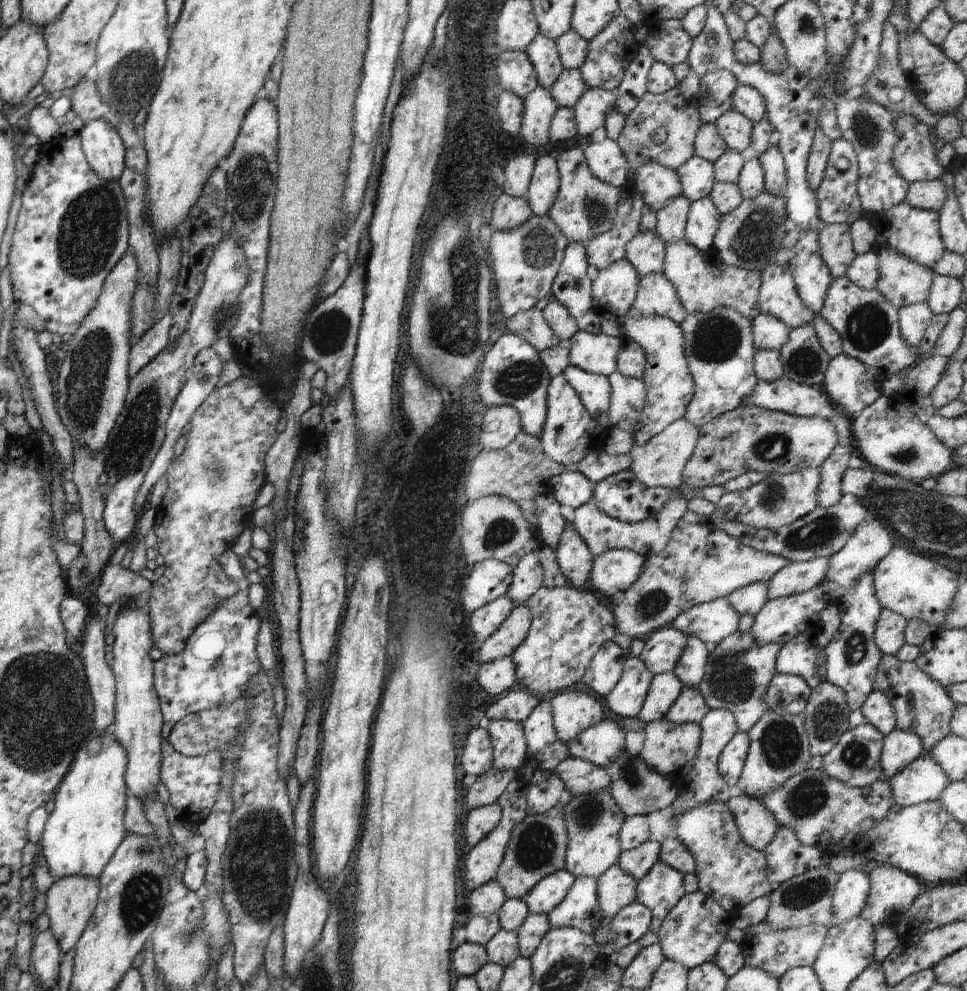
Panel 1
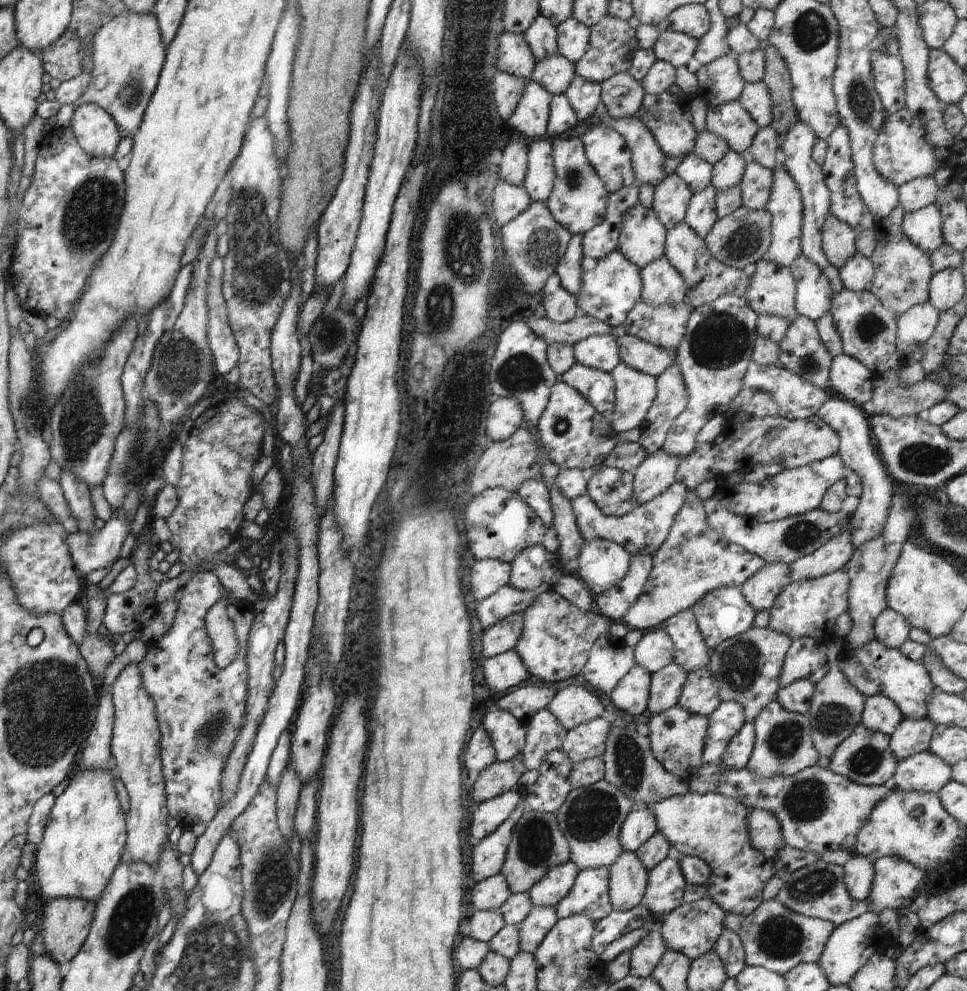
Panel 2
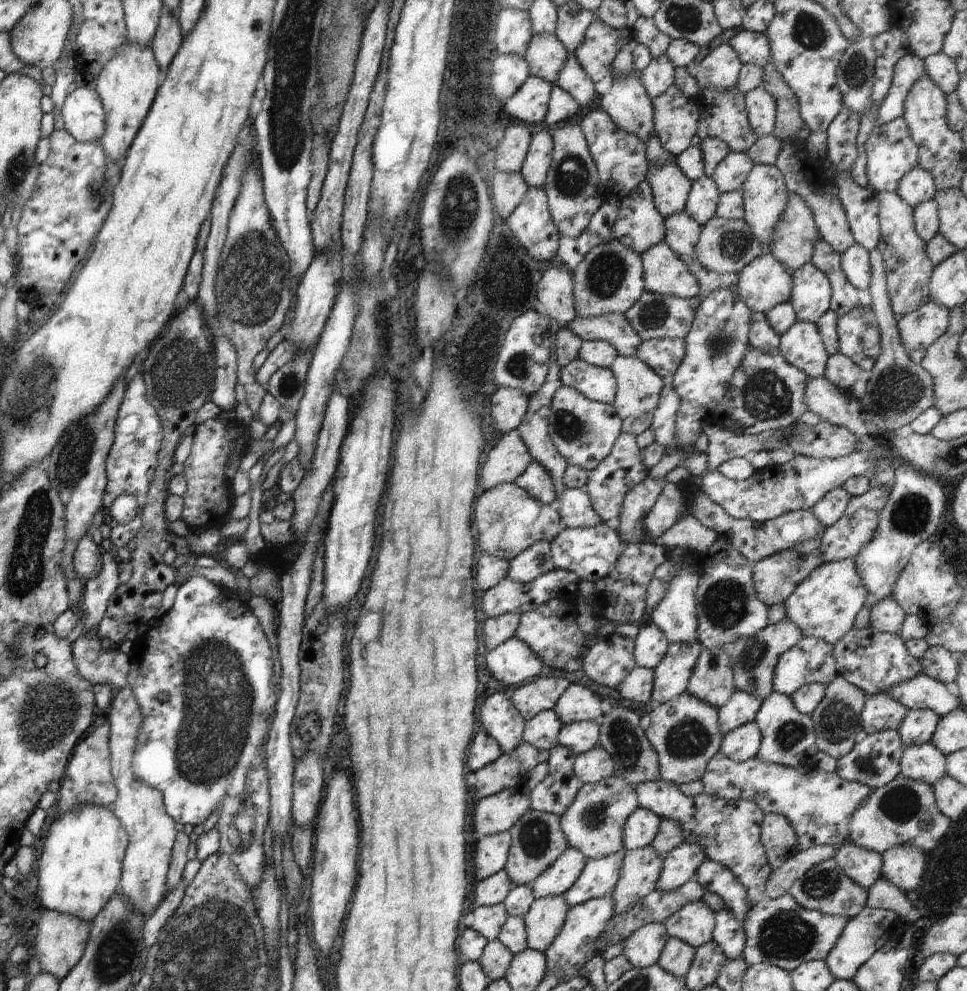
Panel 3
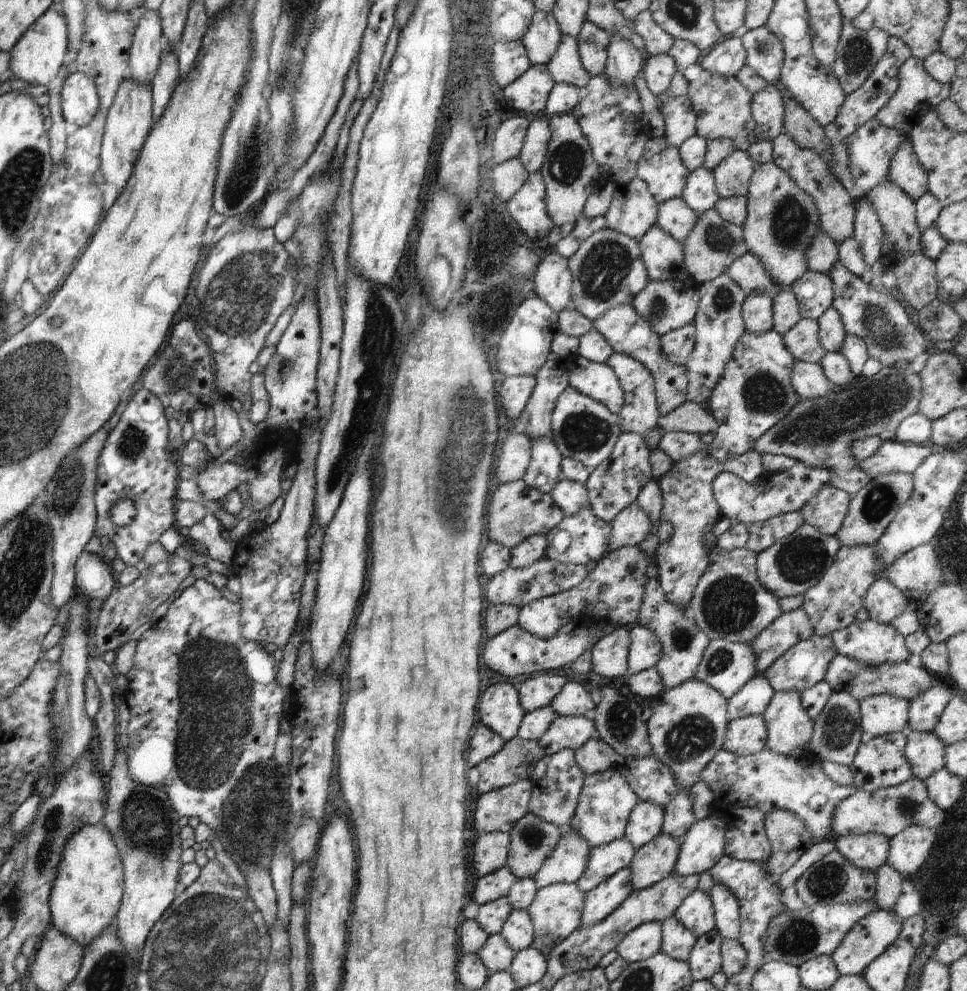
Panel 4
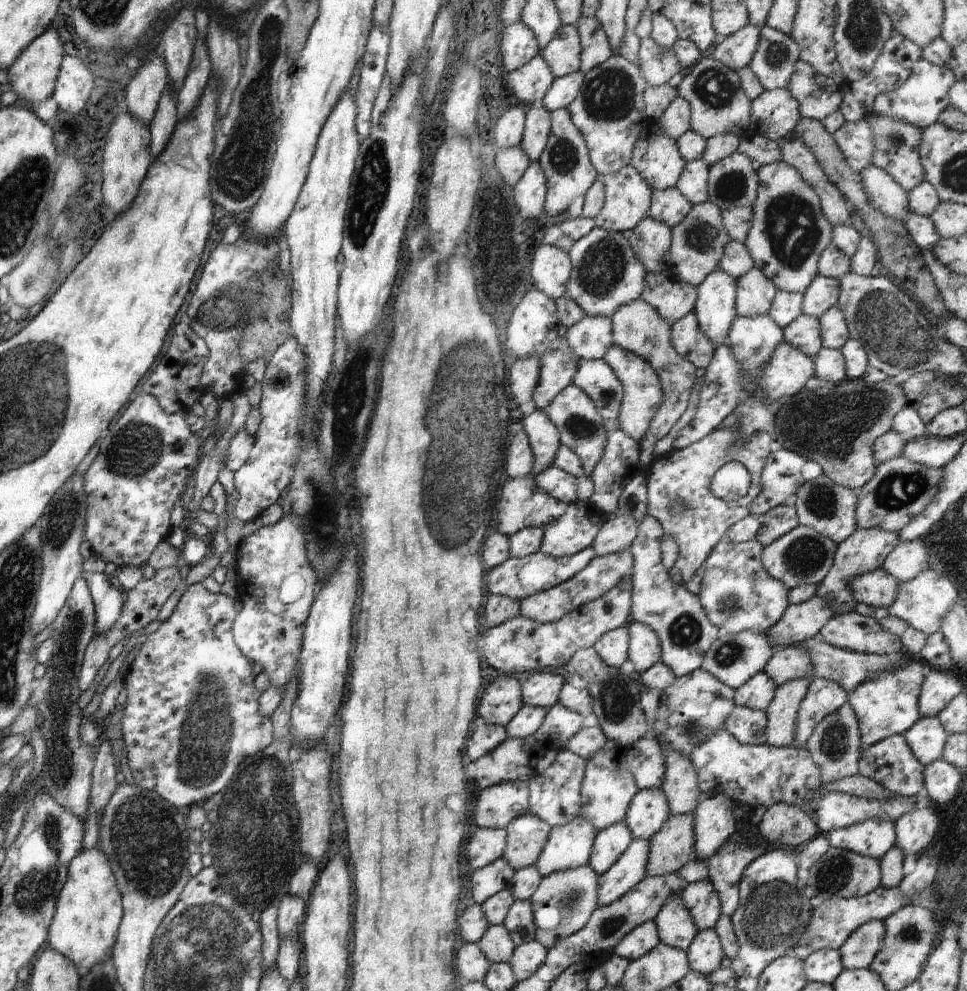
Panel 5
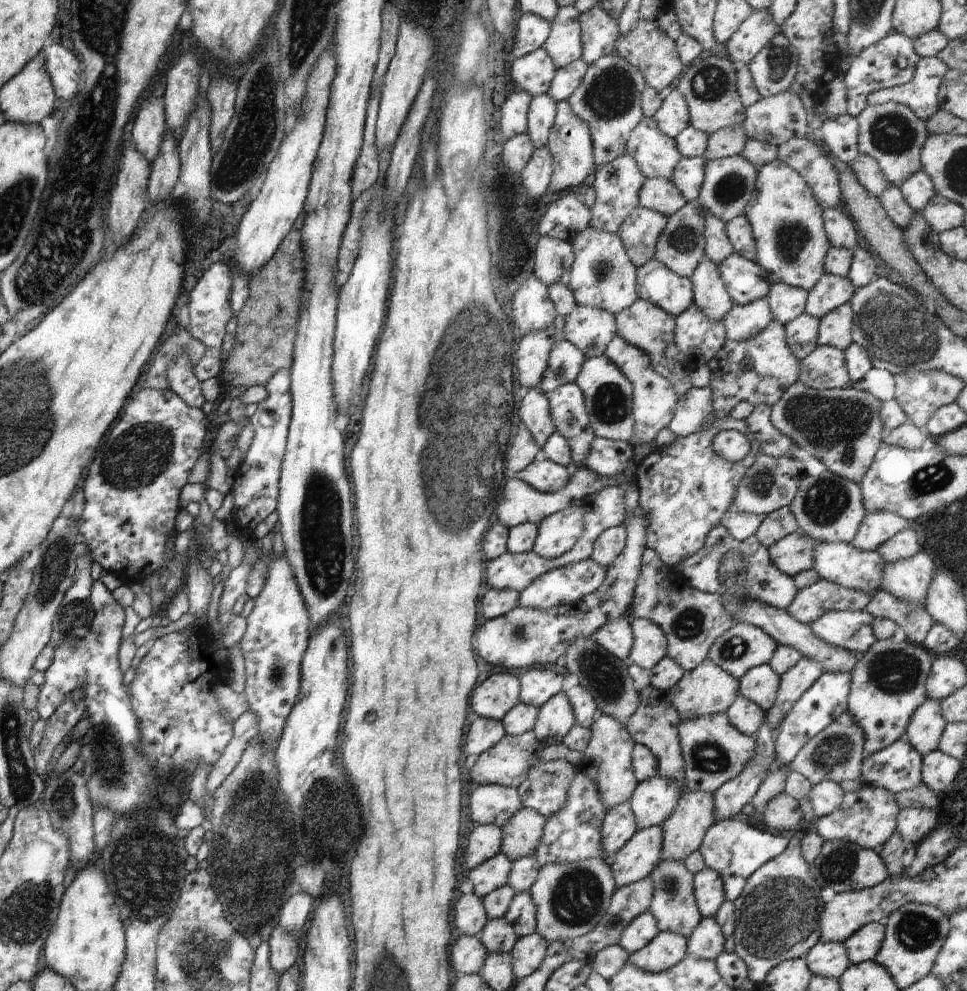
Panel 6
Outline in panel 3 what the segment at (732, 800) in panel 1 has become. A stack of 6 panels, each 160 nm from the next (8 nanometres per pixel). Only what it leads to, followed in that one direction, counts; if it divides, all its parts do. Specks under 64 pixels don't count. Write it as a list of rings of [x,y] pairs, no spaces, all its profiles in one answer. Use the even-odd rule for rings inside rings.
[[[765,813],[762,819],[760,838],[772,870],[797,853],[795,830],[786,817],[781,814]]]

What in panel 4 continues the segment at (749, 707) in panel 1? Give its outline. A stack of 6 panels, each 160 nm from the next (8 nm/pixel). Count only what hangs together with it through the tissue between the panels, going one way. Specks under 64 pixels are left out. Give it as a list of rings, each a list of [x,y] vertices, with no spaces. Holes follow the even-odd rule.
[[[802,610],[782,613],[770,626],[758,633],[758,636],[749,645],[755,656],[756,676],[762,676],[770,665],[782,656],[797,642],[809,639],[814,635],[809,616]]]

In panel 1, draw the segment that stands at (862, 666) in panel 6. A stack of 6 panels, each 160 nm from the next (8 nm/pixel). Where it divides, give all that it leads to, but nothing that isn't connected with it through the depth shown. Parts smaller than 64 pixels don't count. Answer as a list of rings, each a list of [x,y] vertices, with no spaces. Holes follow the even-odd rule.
[[[874,689],[864,701],[861,708],[868,723],[883,735],[889,735],[895,729],[896,715],[890,699]]]

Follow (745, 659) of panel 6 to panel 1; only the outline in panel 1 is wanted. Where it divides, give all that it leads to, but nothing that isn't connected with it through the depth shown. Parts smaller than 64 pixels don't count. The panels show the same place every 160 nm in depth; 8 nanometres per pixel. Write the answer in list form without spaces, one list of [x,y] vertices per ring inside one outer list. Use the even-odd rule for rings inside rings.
[[[683,686],[680,696],[669,708],[669,712],[665,714],[664,719],[674,724],[700,724],[703,716],[706,716],[710,709],[697,688]]]

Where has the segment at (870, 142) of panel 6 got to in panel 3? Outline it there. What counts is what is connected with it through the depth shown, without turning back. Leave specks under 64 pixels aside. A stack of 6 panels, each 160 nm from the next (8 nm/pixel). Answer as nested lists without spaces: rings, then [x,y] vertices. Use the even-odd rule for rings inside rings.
[[[919,166],[910,169],[898,183],[898,196],[912,208],[935,198],[935,184],[932,175]]]

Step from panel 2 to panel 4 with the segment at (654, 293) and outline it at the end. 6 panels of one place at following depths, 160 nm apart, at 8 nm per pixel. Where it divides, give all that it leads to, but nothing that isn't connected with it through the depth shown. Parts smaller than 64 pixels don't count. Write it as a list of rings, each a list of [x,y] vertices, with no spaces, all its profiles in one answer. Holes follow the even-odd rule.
[[[654,224],[640,238],[638,245],[649,280],[673,279],[689,282],[691,278],[688,277],[685,270],[682,243],[664,232],[658,224]]]

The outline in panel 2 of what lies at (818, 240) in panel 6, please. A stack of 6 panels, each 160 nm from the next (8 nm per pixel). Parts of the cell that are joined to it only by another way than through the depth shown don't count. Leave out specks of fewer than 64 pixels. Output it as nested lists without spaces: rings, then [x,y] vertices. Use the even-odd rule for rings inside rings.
[[[756,161],[745,164],[739,184],[743,206],[752,210],[766,209],[772,183],[772,169],[764,168]]]

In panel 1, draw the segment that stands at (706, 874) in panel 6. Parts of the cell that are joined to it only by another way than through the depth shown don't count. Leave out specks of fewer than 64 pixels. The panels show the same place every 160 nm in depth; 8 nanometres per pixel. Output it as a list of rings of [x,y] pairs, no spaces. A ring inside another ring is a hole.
[[[698,890],[686,893],[680,899],[664,919],[657,935],[660,937],[659,945],[665,958],[690,970],[698,965],[714,962],[718,947],[728,938],[727,932],[732,926],[730,914],[711,896]]]

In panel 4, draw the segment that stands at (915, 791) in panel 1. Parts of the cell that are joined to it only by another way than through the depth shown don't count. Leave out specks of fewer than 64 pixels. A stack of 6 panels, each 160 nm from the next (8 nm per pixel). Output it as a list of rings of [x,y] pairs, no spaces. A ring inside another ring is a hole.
[[[922,731],[906,732],[904,754],[909,760],[912,775],[925,781],[945,767],[945,744],[934,734]]]

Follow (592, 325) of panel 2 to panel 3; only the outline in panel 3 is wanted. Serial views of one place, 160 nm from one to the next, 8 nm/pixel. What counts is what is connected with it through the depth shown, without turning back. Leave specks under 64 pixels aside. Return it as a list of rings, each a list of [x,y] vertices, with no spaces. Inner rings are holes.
[[[607,314],[601,317],[576,317],[566,326],[583,341],[610,343],[619,355],[634,357],[641,345],[640,335],[630,326],[624,315]]]

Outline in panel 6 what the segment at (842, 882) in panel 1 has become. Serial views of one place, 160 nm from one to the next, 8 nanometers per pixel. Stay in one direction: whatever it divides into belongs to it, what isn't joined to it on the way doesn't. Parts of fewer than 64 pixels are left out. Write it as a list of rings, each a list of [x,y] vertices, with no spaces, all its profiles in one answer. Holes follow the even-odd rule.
[[[861,784],[856,792],[845,792],[841,803],[834,812],[816,819],[816,832],[824,841],[846,841],[857,844],[865,849],[874,850],[882,846],[897,832],[897,814],[900,807],[894,795],[886,789]]]

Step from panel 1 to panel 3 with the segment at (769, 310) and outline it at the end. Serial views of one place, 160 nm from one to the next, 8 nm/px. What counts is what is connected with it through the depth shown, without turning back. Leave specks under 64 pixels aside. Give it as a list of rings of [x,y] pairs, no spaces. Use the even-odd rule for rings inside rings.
[[[768,253],[751,260],[739,272],[736,292],[751,311],[765,313],[790,301],[792,287],[791,273]]]

